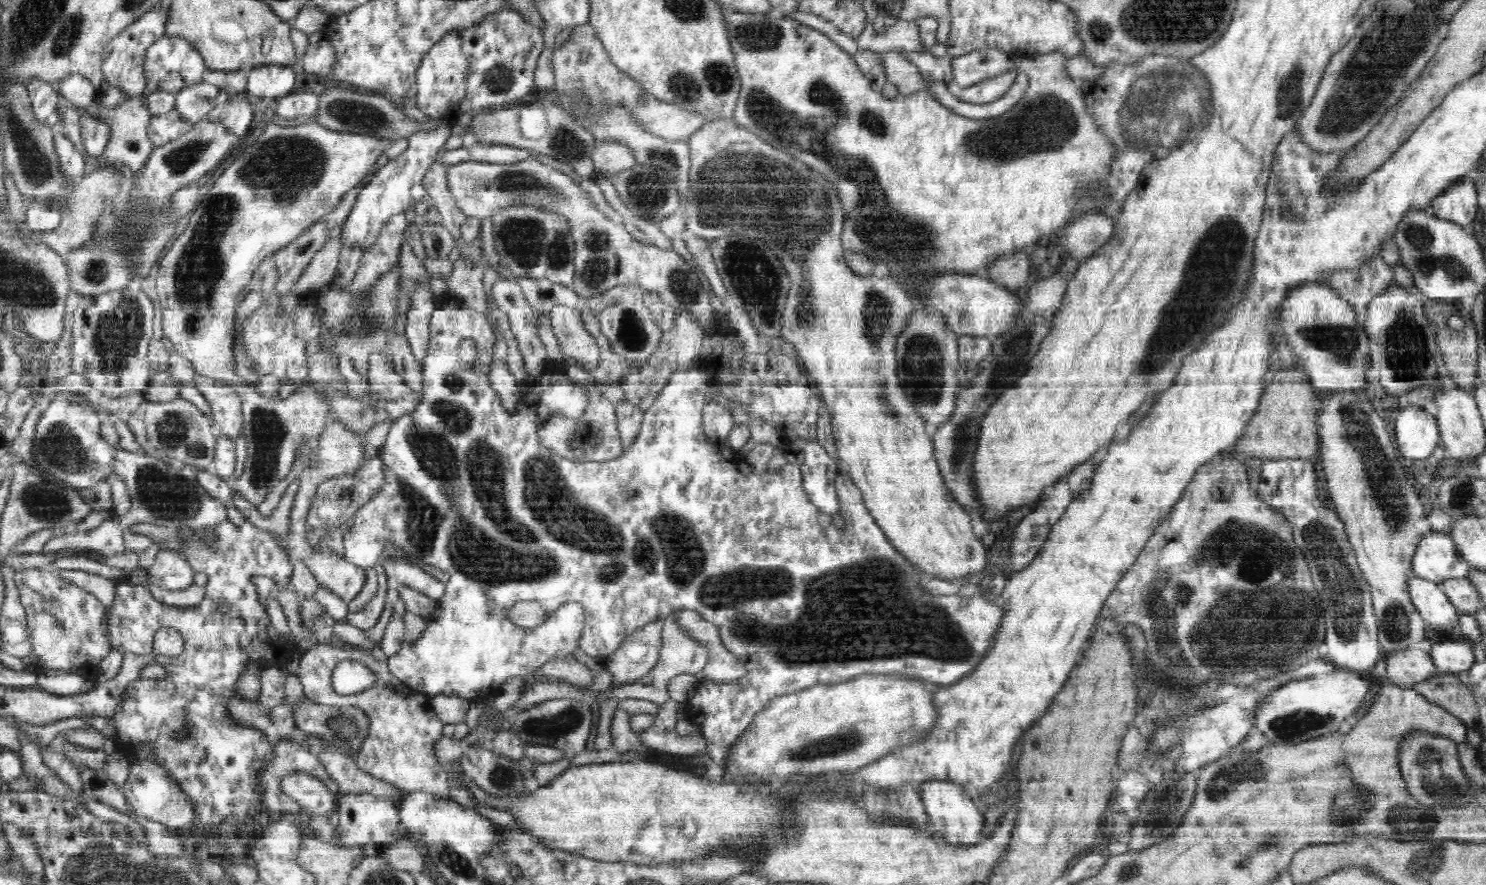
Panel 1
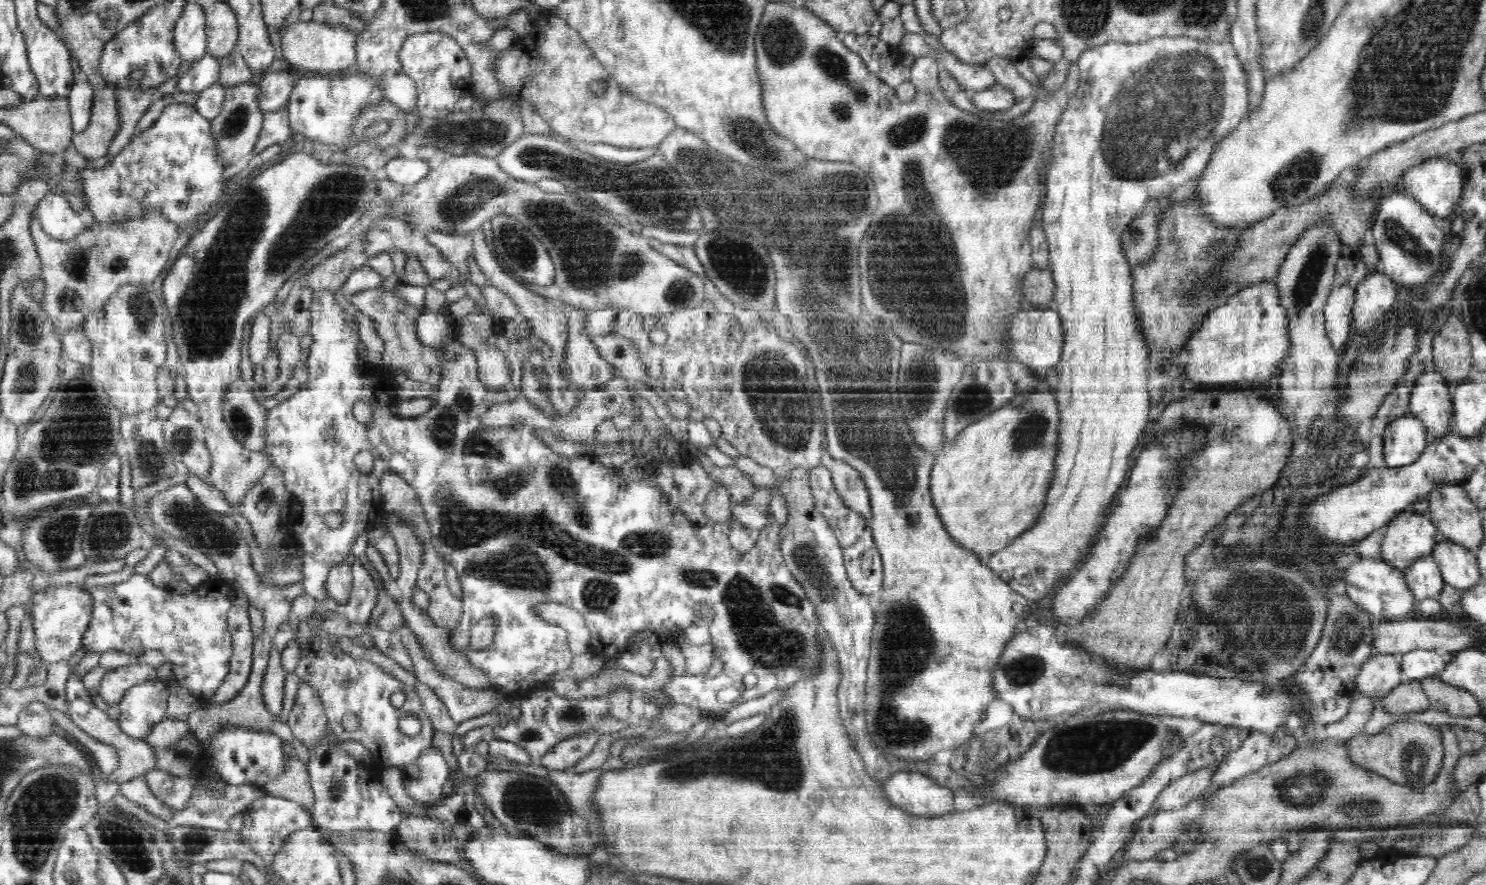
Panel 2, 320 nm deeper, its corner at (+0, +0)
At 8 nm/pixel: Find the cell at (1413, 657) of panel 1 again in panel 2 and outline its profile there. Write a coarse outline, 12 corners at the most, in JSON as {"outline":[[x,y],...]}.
{"outline":[[1402,653],[1372,654],[1356,676],[1358,696],[1400,685]]}

